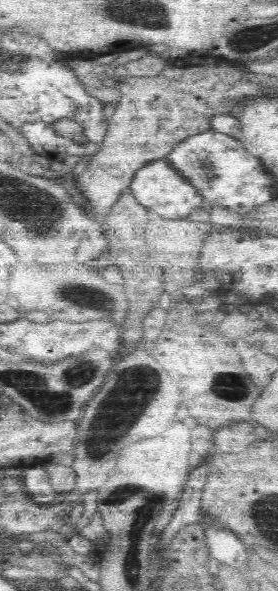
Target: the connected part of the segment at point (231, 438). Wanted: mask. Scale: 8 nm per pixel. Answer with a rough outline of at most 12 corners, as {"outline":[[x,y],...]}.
{"outline":[[254,423],[217,429],[213,445],[236,454],[255,441]]}

